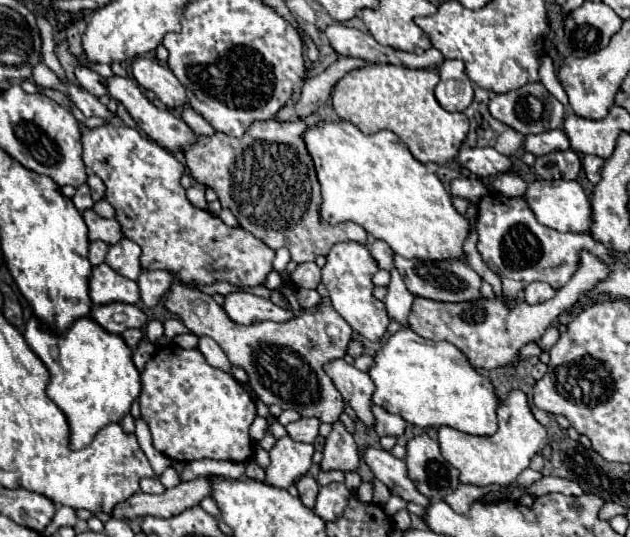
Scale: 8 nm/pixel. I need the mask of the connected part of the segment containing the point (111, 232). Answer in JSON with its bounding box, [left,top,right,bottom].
[82,210,124,244]

